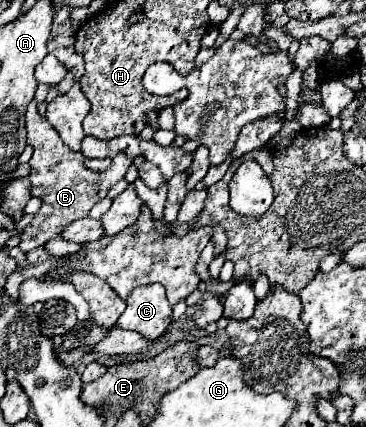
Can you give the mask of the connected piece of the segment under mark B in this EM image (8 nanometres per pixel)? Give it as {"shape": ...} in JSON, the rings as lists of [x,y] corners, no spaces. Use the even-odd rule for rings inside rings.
{"shape":[[[36,101],[28,105],[26,113],[26,131],[28,131],[28,143],[34,145],[34,155],[30,159],[30,181],[32,181],[32,195],[42,199],[40,211],[34,215],[30,225],[20,235],[20,251],[30,251],[34,247],[46,245],[52,237],[60,235],[66,225],[70,225],[76,219],[88,217],[94,203],[104,199],[114,183],[124,179],[124,173],[132,161],[126,161],[126,157],[118,155],[110,163],[110,167],[102,173],[94,173],[82,165],[82,153],[74,153],[68,149],[68,145],[60,139],[56,129],[40,117],[36,109]]]}

